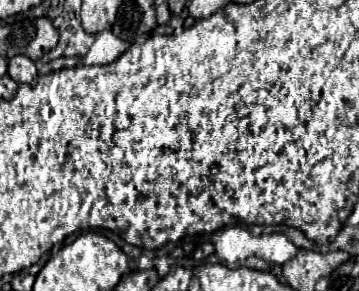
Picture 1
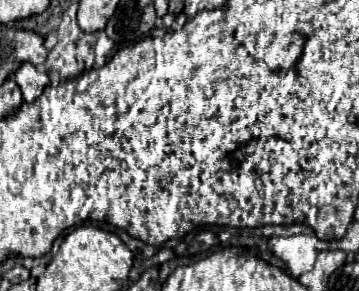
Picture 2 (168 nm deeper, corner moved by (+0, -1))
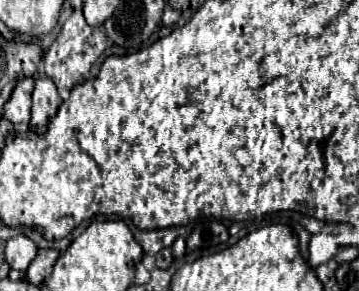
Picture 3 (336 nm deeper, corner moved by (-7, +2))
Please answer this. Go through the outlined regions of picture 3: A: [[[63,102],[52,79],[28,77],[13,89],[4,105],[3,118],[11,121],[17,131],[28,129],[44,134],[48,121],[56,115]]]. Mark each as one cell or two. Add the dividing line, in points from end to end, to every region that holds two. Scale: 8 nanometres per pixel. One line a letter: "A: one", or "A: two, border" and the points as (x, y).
A: two, border (34, 79), (31, 104), (27, 128)

